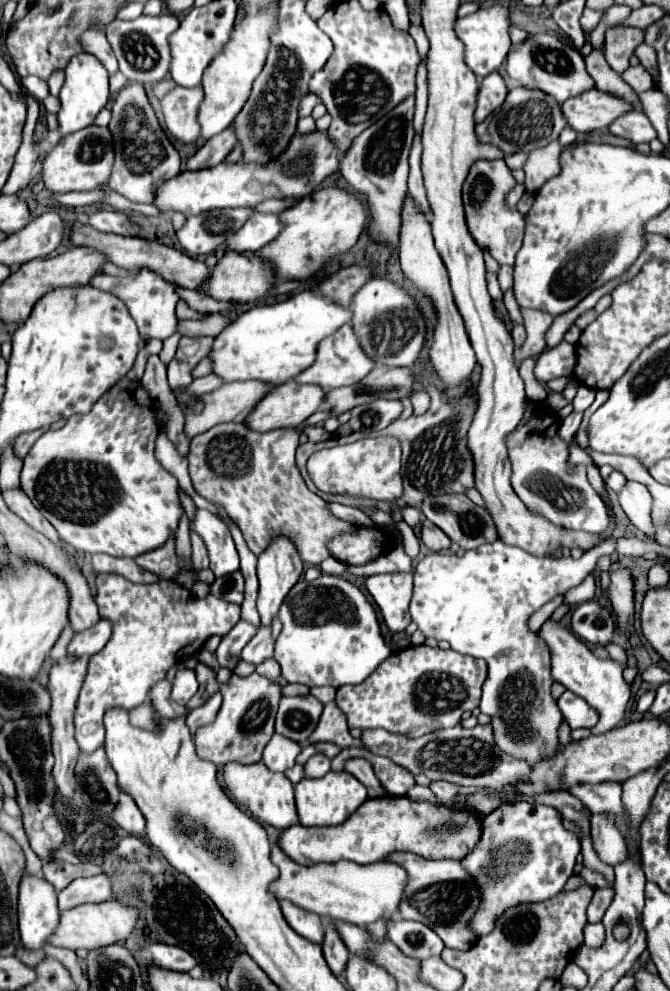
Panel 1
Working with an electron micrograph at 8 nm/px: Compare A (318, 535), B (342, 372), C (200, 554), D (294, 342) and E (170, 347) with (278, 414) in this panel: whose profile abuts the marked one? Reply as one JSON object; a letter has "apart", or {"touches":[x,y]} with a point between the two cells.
{"A":{"touches":[270,429]},"B":{"touches":[310,384]},"C":"apart","D":{"touches":[283,382]},"E":"apart"}

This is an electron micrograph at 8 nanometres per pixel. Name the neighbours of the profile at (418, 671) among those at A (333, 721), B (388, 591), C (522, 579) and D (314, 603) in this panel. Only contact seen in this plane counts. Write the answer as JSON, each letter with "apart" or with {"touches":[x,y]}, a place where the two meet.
{"A":{"touches":[342,712]},"B":"apart","C":{"touches":[475,657]},"D":{"touches":[367,676]}}

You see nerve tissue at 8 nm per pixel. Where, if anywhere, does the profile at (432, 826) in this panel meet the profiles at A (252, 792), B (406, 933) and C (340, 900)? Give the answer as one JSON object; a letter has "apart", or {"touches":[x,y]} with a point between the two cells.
{"A":{"touches":[289,826]},"B":"apart","C":{"touches":[324,861]}}

